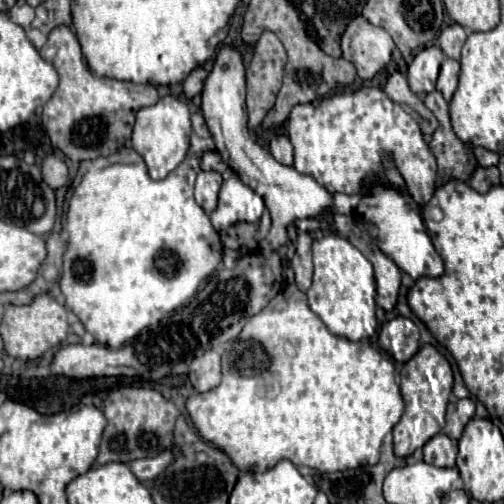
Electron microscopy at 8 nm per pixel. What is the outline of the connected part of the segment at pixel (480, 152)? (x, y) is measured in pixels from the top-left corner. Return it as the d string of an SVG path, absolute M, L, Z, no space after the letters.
M476 147L476 149L474 149L474 155L476 155L476 159L478 159L478 165L482 165L482 167L498 165L498 153L494 153L494 151L488 151L488 149L484 149L484 147Z

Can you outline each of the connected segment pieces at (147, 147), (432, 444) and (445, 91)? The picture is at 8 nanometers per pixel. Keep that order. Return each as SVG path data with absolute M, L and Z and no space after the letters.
M166 95L156 105L142 107L136 113L136 125L132 131L132 147L138 155L142 155L148 167L148 175L152 179L164 179L170 171L174 171L184 161L188 143L190 143L190 133L192 133L192 125L190 125L188 105L172 95Z
M446 433L434 435L424 445L424 461L436 467L454 467L456 455L458 455L458 447L452 443L452 439Z
M446 59L440 67L440 75L436 81L436 89L444 95L446 101L452 99L456 87L458 87L458 73L460 73L460 63L454 59Z

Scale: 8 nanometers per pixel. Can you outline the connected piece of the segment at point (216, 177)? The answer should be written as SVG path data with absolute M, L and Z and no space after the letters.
M200 171L196 177L194 199L210 215L218 205L218 191L222 185L222 175L216 171Z

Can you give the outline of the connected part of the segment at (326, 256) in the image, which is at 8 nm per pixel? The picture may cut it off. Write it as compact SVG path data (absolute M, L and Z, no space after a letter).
M330 233L314 241L314 279L308 289L310 309L324 321L324 325L338 337L350 341L371 338L377 332L376 318L376 283L372 263L344 237Z

